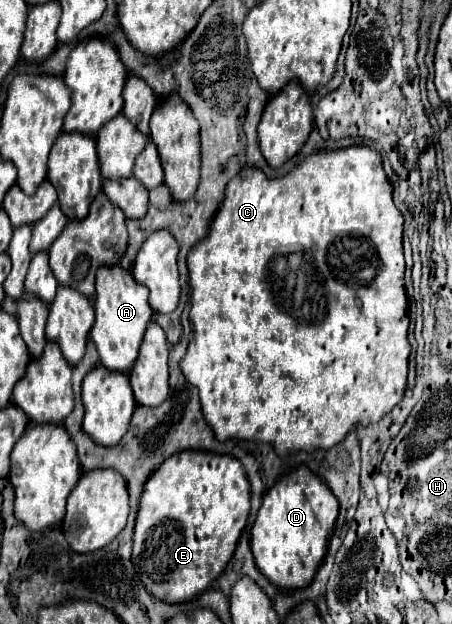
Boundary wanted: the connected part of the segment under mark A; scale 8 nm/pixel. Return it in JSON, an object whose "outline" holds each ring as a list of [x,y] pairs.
{"outline":[[[119,265],[113,269],[101,269],[101,273],[97,273],[97,295],[93,299],[95,323],[91,327],[91,339],[97,347],[101,363],[107,369],[117,373],[129,373],[133,369],[139,357],[139,347],[143,343],[147,323],[153,319],[153,309],[147,297],[149,289],[139,285],[133,275]]]}

